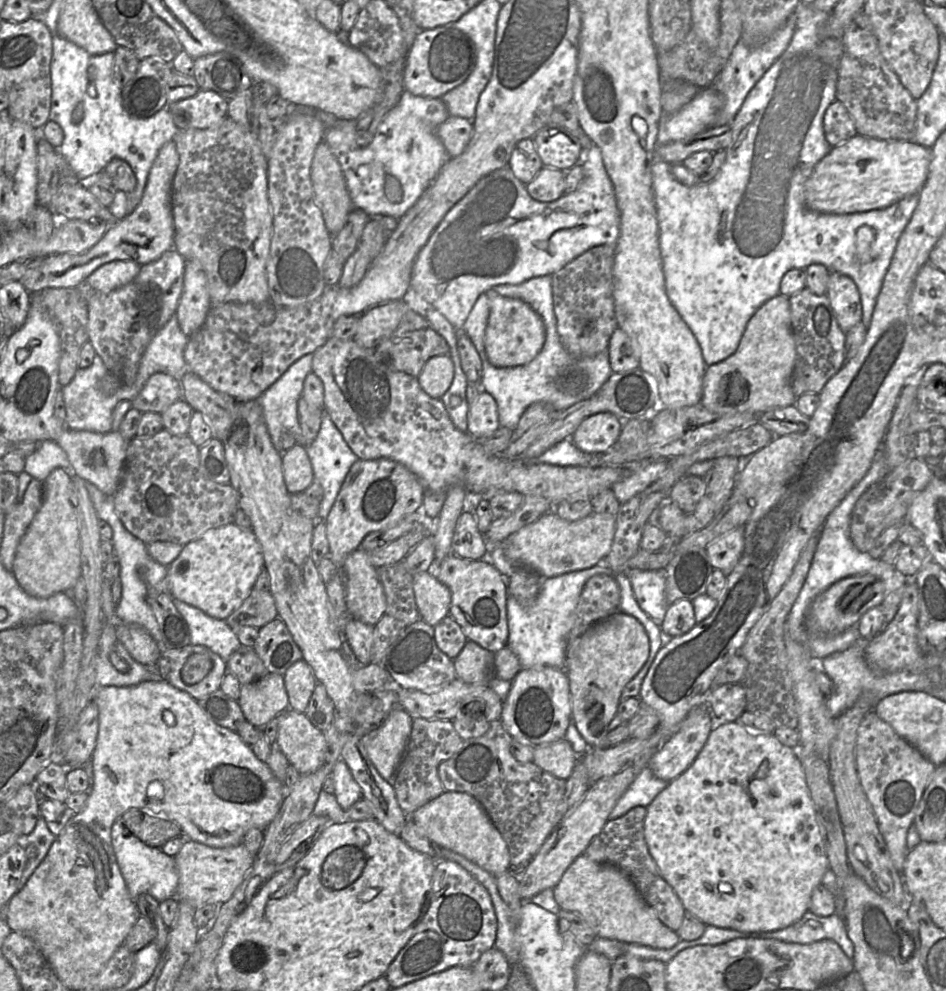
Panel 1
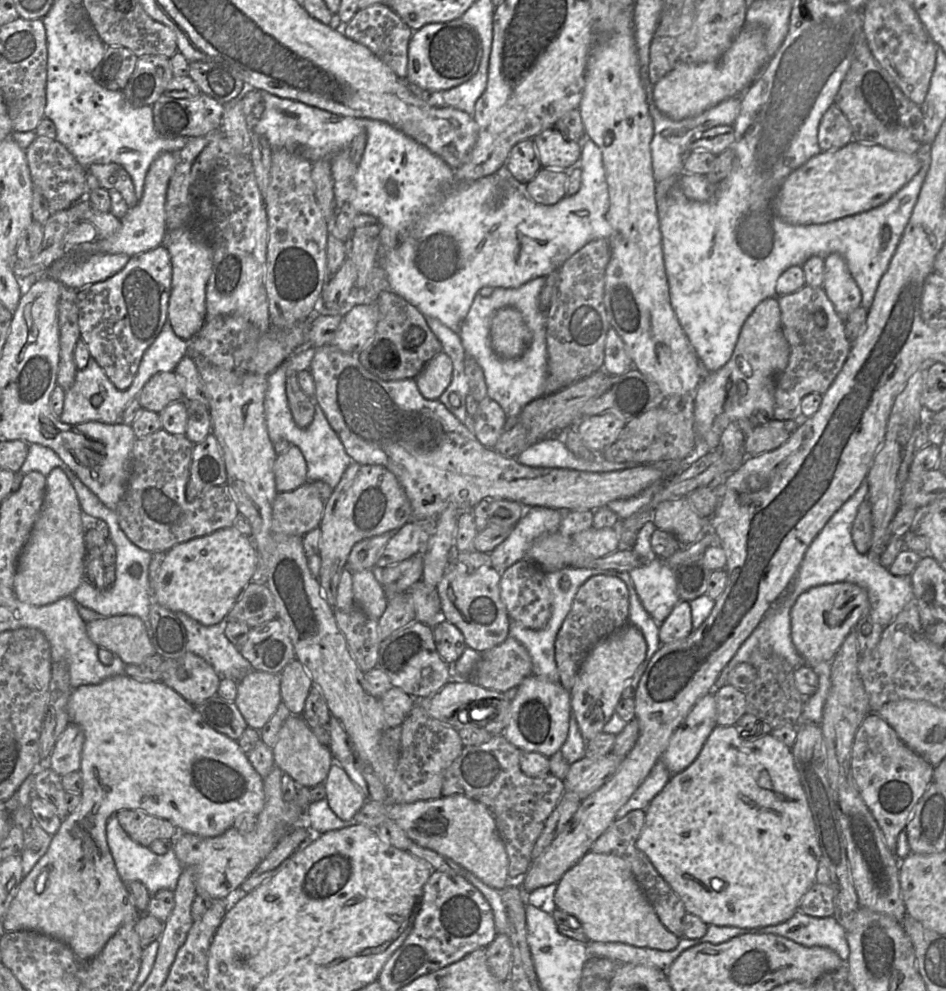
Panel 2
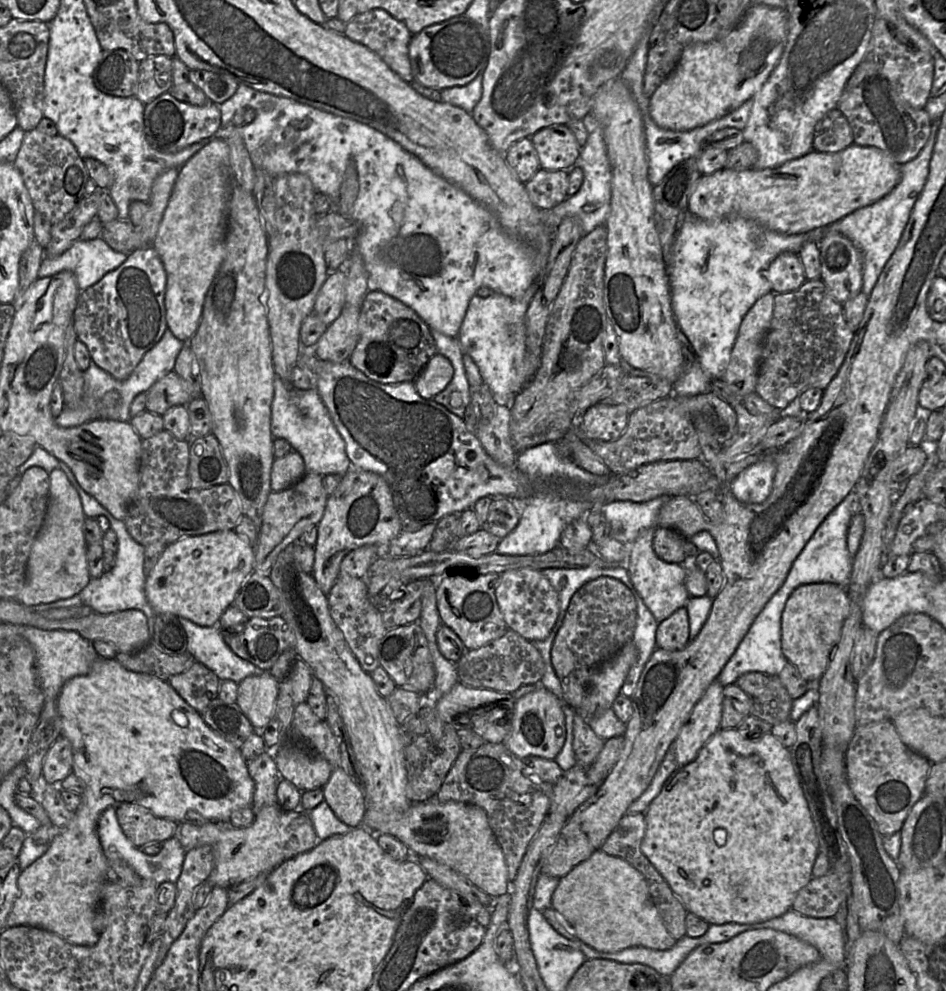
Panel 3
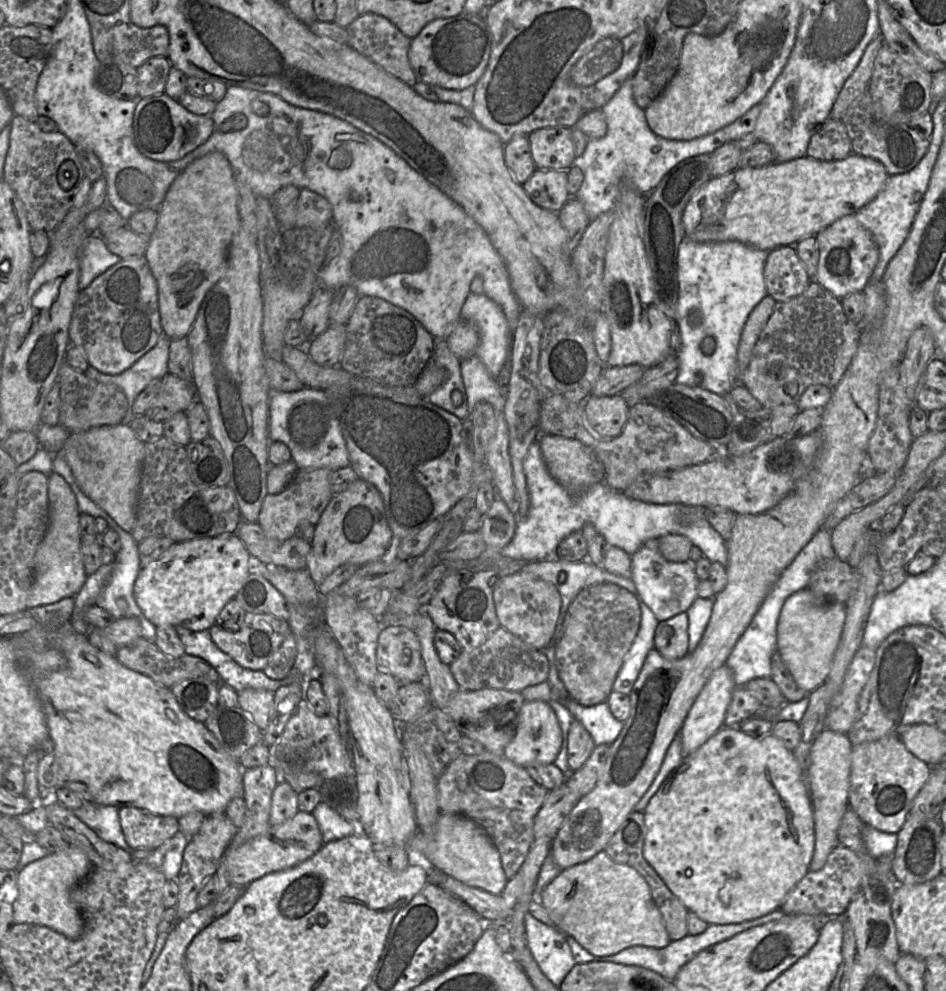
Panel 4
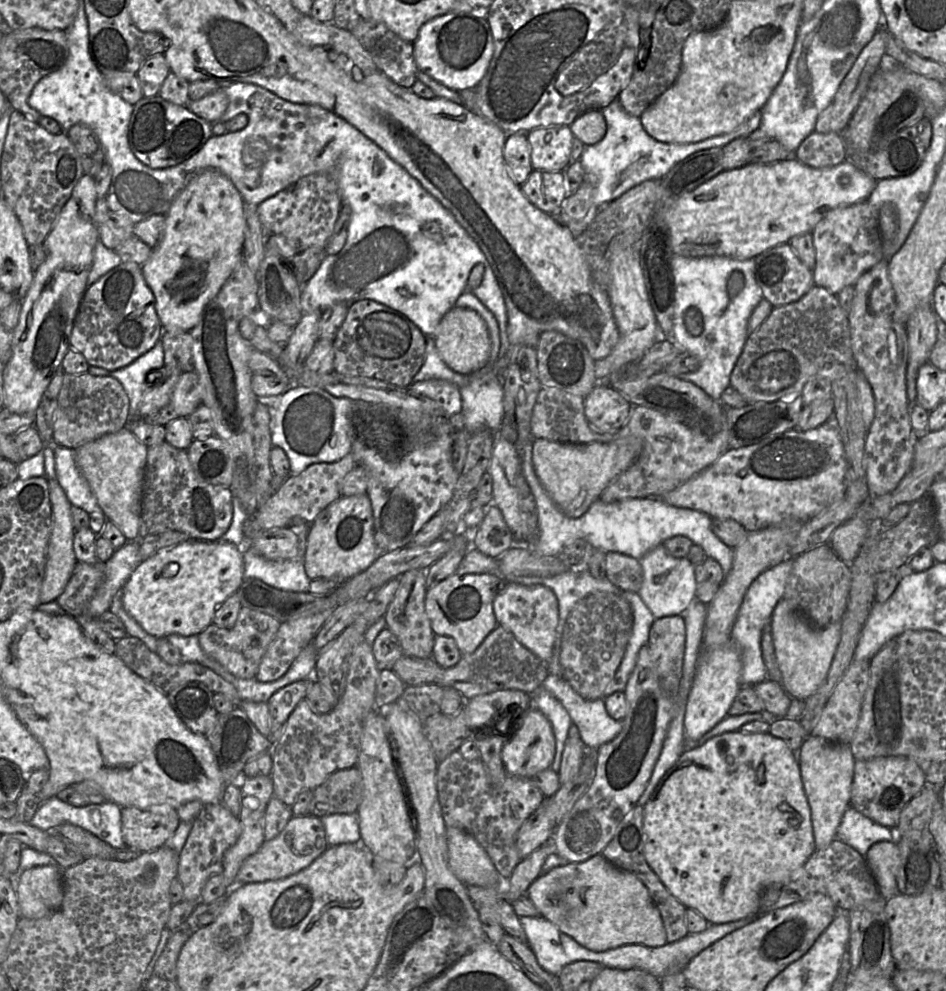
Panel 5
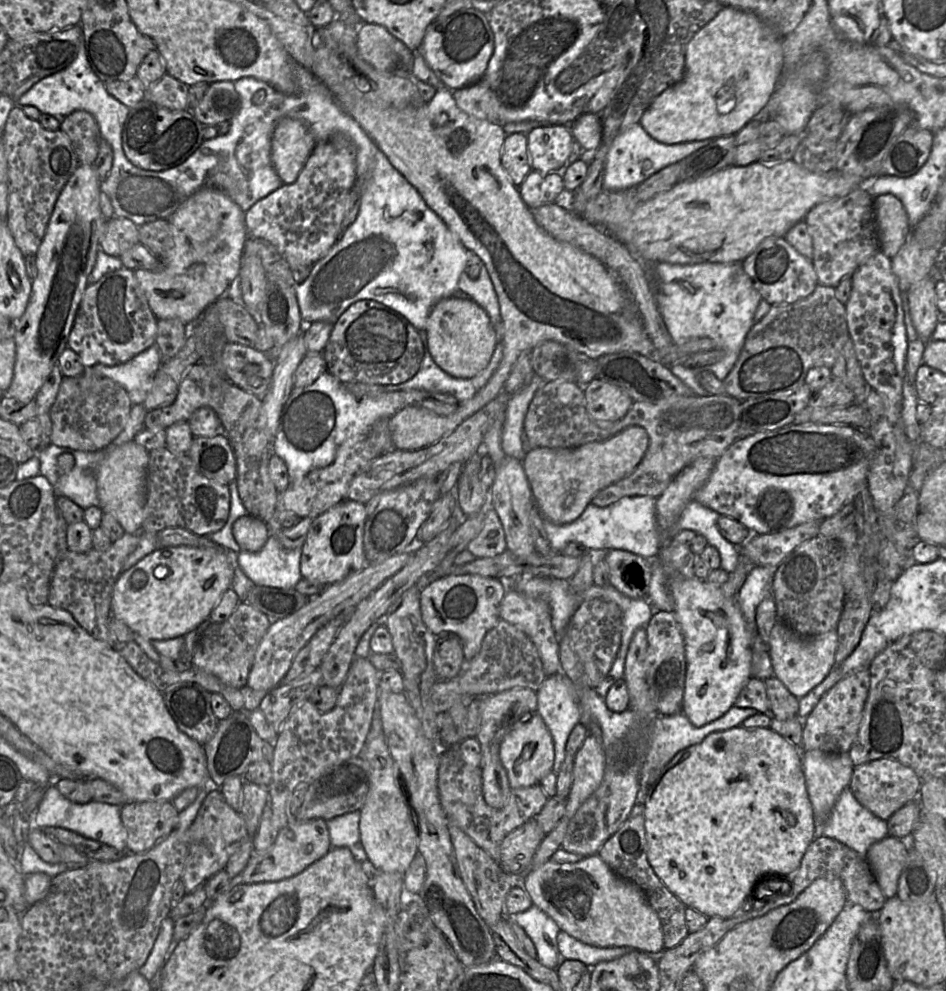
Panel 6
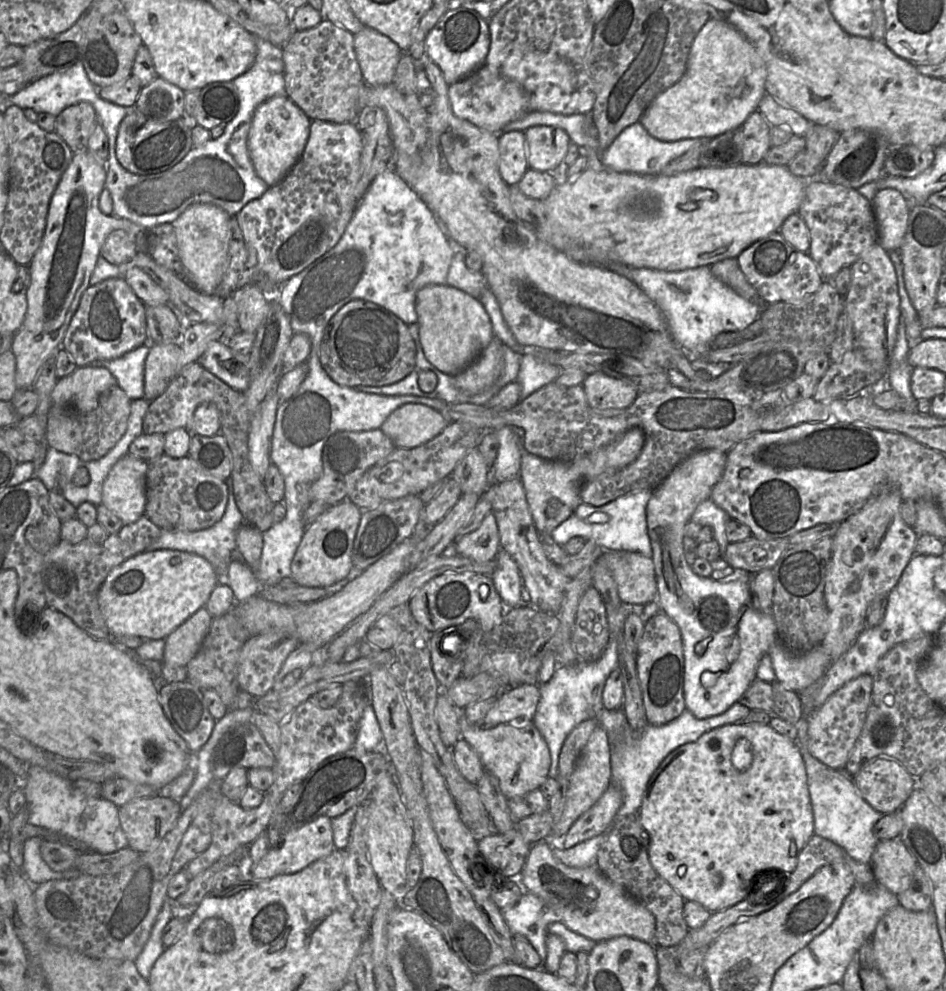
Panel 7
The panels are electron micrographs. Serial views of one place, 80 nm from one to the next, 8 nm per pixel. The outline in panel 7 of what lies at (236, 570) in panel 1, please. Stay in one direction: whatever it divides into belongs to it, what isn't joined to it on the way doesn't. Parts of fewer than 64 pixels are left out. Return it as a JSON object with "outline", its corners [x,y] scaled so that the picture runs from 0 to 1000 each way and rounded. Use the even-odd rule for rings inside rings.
{"outline":[[[189,555],[145,559],[122,572],[104,598],[104,606],[118,642],[174,645],[211,614],[232,589],[229,578],[216,562]]]}

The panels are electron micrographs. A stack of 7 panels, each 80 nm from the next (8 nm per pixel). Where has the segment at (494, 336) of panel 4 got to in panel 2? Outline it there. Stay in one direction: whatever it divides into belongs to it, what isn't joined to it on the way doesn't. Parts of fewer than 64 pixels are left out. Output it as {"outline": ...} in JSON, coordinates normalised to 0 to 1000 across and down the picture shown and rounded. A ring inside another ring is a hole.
{"outline":[[[569,280],[547,291],[523,291],[517,299],[505,296],[484,337],[492,356],[499,359],[511,373],[515,400],[531,411],[536,421],[549,419],[552,412],[562,404],[587,397],[594,392],[594,387],[581,380],[579,375],[578,318],[570,308],[570,299],[575,287],[576,280]],[[533,310],[548,313],[561,335],[561,347],[547,361],[532,361],[520,351],[518,341],[520,321]]]}

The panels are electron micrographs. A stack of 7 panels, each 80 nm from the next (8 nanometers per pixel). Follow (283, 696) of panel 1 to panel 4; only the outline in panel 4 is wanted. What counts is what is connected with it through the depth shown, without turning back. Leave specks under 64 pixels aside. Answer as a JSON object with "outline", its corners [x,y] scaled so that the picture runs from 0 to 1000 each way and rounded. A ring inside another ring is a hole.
{"outline":[[[260,694],[252,698],[252,711],[277,739],[283,733],[289,705],[290,698],[283,696]]]}

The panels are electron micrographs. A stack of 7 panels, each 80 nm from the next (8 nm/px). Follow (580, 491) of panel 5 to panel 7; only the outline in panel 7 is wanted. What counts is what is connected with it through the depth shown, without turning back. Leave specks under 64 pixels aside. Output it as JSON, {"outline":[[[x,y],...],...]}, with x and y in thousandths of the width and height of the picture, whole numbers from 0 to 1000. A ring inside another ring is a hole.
{"outline":[[[669,431],[652,444],[629,457],[604,467],[578,464],[554,453],[551,463],[550,483],[569,538],[581,540],[590,530],[605,520],[615,508],[613,491],[616,486],[627,483],[642,474],[656,473],[665,469],[677,458],[681,446],[680,435],[674,431]]]}

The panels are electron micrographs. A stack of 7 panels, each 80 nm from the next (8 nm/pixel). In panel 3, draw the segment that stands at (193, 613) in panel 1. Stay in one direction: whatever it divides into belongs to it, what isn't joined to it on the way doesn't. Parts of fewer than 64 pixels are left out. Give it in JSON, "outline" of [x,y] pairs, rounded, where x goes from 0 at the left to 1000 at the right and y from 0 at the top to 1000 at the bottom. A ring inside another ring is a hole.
{"outline":[[[195,623],[189,626],[198,640],[198,658],[223,675],[234,687],[245,686],[253,690],[262,682],[283,678],[249,661],[238,649],[230,631],[214,633]]]}

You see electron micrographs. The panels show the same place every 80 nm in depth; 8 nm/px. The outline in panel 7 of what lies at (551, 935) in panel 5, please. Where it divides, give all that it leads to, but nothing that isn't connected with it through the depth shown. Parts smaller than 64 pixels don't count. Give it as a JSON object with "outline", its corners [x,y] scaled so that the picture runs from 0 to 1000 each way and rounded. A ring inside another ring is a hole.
{"outline":[[[554,900],[543,914],[531,918],[532,926],[541,943],[553,945],[561,952],[572,967],[573,975],[578,966],[577,945],[579,941],[581,941],[579,934],[584,931],[594,929],[592,924],[578,922],[578,915],[575,912],[577,911],[566,902]]]}

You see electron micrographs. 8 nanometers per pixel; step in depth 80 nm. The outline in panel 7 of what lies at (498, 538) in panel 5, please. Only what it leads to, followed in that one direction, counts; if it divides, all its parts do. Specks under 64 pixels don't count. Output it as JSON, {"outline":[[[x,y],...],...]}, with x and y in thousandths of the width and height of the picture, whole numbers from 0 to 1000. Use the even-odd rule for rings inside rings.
{"outline":[[[515,519],[502,536],[483,543],[478,552],[488,562],[506,567],[522,565],[530,553],[522,519]]]}

